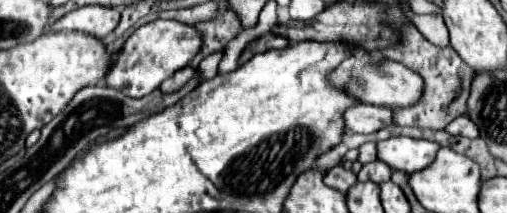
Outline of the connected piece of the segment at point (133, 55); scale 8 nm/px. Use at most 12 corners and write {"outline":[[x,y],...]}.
{"outline":[[179,21],[141,25],[105,85],[145,97],[201,47]]}

